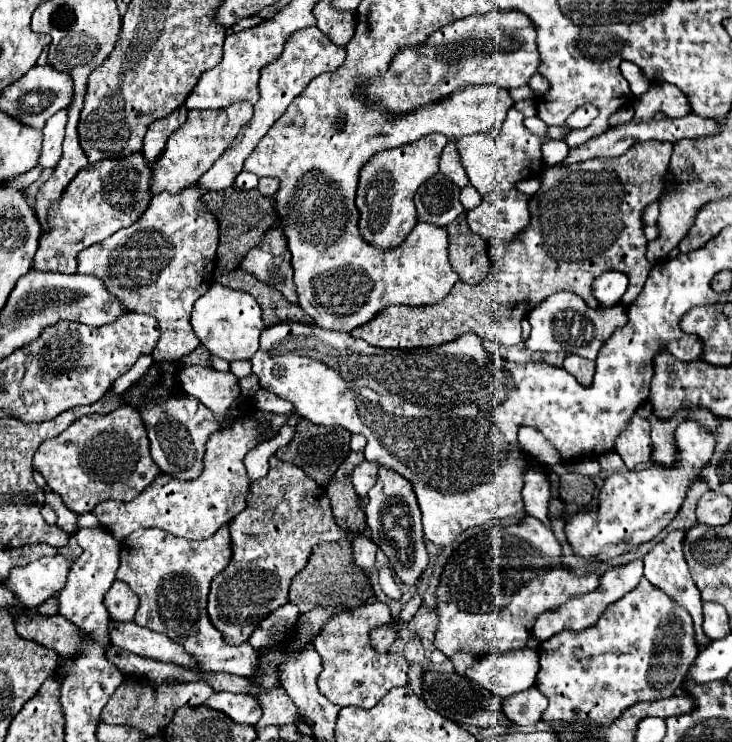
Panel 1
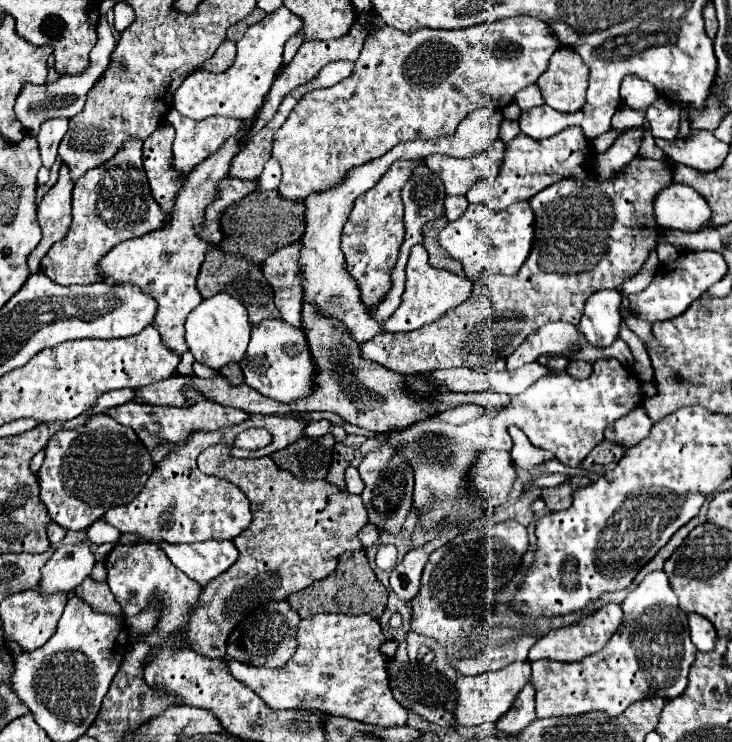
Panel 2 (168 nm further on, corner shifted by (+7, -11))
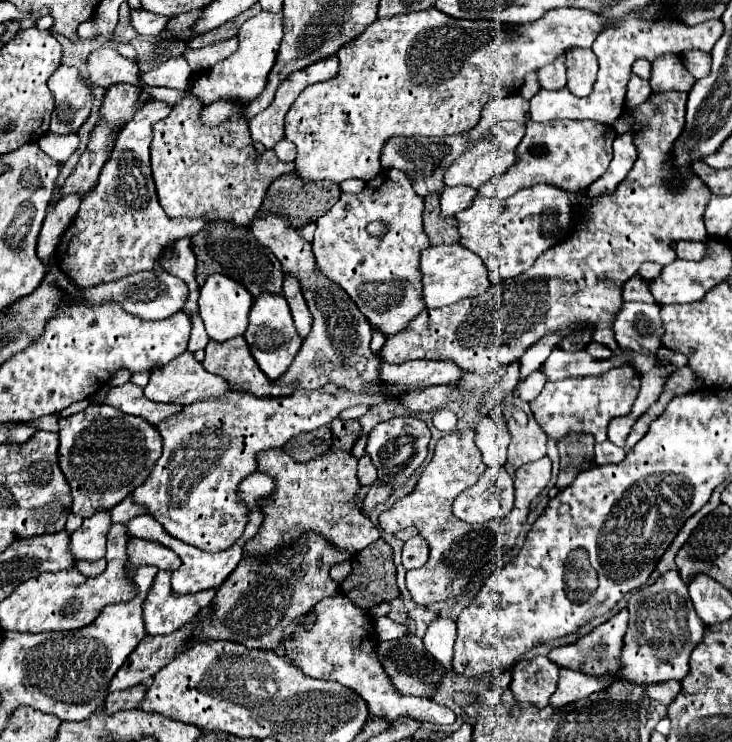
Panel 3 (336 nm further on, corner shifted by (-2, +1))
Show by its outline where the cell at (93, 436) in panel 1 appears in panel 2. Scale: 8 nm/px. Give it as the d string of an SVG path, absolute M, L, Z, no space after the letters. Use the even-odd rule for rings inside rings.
M107 414L93 416L73 430L55 432L45 450L47 456L39 470L41 500L53 522L75 532L101 520L109 508L133 500L155 470L137 434Z

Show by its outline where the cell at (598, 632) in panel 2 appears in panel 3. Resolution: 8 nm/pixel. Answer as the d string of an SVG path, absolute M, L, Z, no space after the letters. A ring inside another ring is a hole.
M622 608L608 622L596 626L592 632L578 638L576 642L552 648L550 660L554 660L558 666L570 666L574 670L584 668L584 672L612 672L614 668L618 668L618 652L622 648L622 636L626 632L626 624L628 624L628 610Z

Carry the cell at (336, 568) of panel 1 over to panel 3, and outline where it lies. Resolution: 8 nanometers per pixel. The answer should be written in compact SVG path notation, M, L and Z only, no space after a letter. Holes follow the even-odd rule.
M378 538L374 544L370 544L368 548L364 548L362 552L358 552L354 558L352 558L352 572L350 576L340 584L340 590L346 598L350 598L356 606L360 608L366 608L370 610L372 606L376 604L382 604L382 602L390 602L394 598L400 596L400 590L396 586L396 566L392 562L392 548L382 540Z

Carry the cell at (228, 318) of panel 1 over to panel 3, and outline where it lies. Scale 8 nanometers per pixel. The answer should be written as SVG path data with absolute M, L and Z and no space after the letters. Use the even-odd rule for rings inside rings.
M222 274L208 276L206 284L200 290L198 308L200 308L200 318L204 320L208 338L214 342L226 342L230 338L244 336L248 328L248 314L252 308L252 296L250 292L246 292L246 288L242 288L242 284L230 280L228 276L222 276Z

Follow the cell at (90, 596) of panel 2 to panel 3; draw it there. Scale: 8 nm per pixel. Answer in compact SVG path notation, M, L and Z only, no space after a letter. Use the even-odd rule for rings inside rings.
M96 560L96 562L78 562L76 564L78 572L84 576L100 576L106 568L106 560Z

